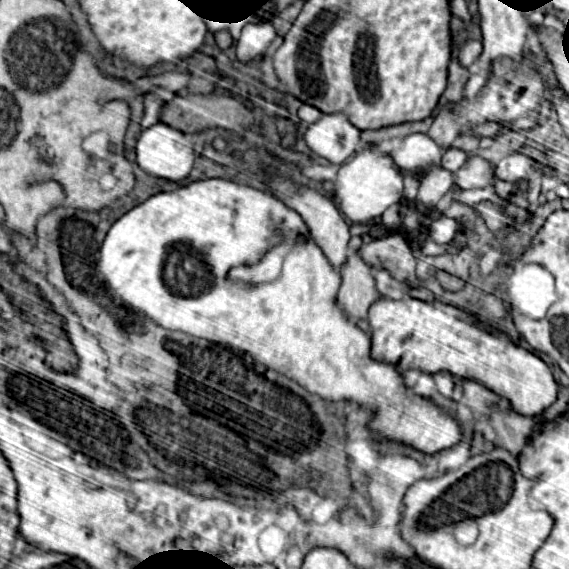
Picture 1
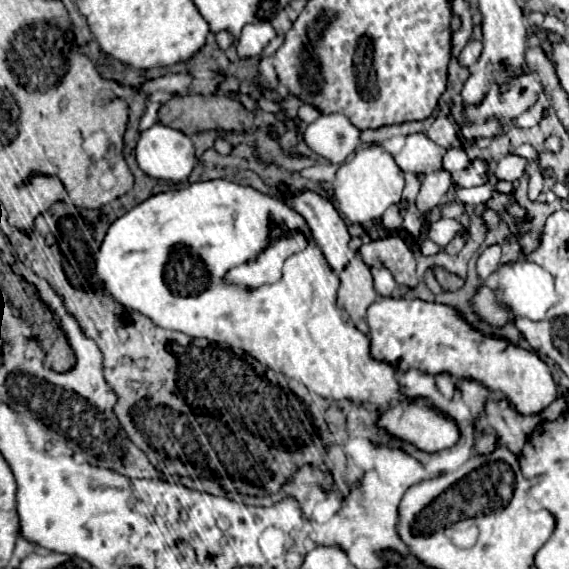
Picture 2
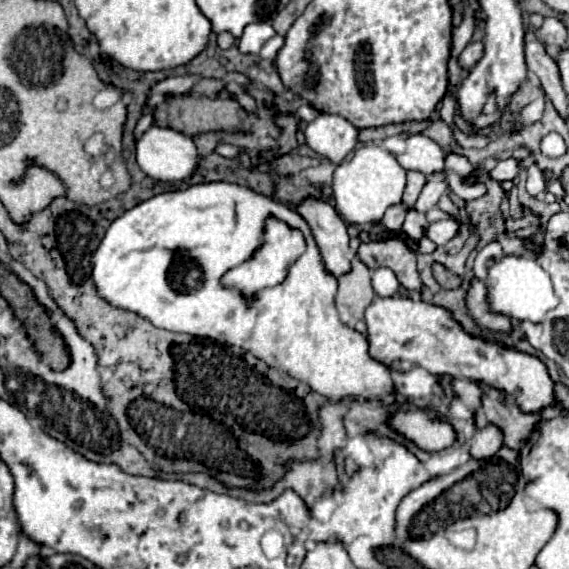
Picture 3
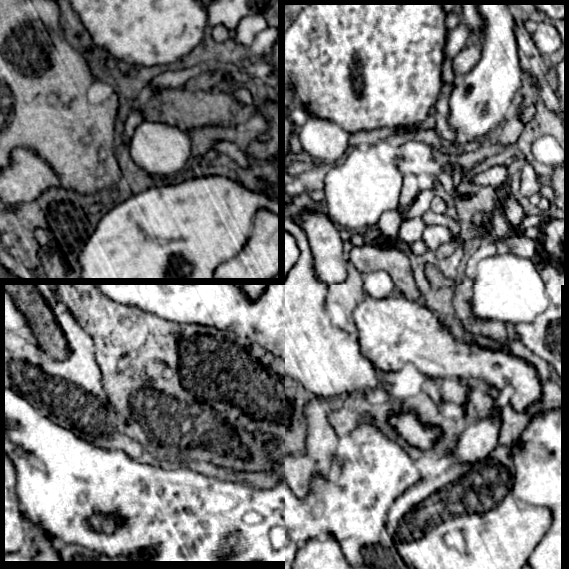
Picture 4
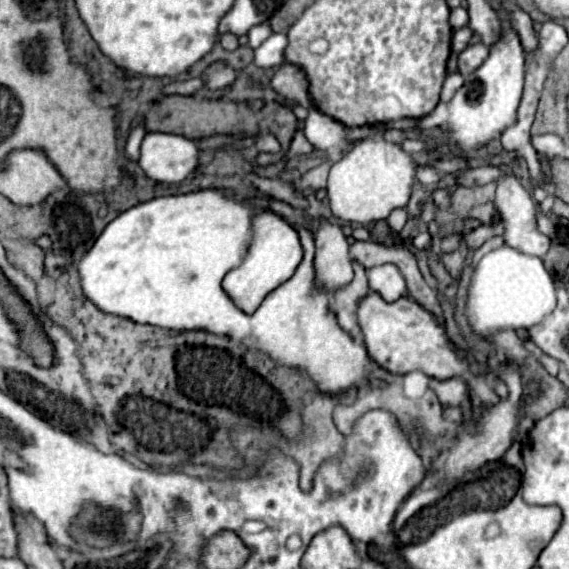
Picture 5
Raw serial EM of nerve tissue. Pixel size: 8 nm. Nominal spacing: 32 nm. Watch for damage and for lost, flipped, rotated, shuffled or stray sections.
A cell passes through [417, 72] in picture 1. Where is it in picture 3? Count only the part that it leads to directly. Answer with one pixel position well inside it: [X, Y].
[374, 47]

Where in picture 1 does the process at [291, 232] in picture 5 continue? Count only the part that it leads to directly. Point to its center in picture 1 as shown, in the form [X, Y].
[269, 270]

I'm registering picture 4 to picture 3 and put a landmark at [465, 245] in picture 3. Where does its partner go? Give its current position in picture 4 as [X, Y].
[459, 249]

